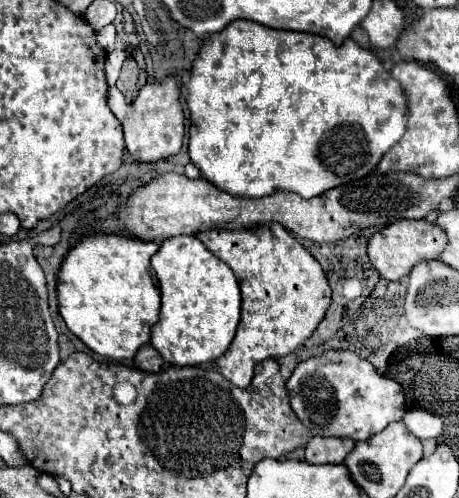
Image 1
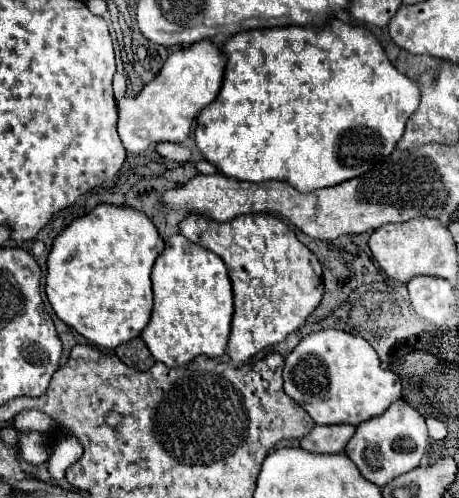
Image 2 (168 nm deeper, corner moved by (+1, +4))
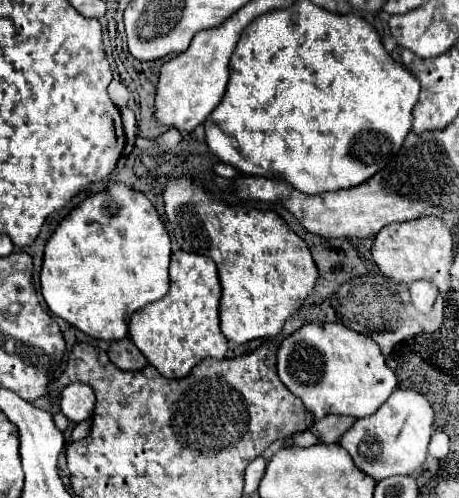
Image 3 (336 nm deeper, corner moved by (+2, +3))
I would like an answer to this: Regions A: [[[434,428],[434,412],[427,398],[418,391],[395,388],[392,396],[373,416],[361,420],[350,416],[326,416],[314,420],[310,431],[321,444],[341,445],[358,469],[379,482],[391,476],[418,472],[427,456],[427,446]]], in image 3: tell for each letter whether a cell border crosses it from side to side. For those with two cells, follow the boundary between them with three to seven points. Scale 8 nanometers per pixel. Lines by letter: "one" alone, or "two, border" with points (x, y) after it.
A: two, border (356, 420), (343, 434), (338, 444)

